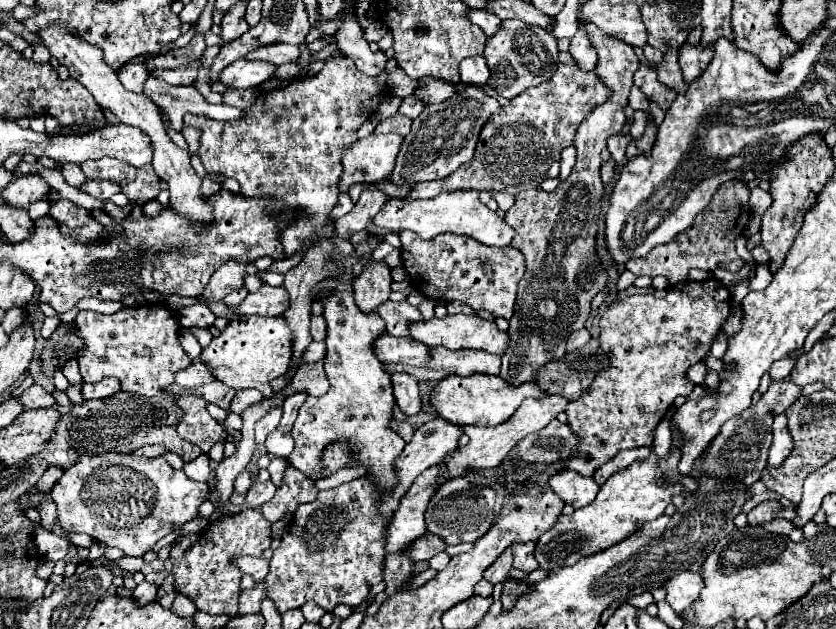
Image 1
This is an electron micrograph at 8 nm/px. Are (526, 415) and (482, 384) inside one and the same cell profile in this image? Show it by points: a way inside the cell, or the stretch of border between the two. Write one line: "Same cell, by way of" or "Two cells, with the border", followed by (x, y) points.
Two cells, with the border (463, 427), (466, 425), (498, 426), (512, 418), (527, 398), (531, 397), (540, 400), (547, 394)

